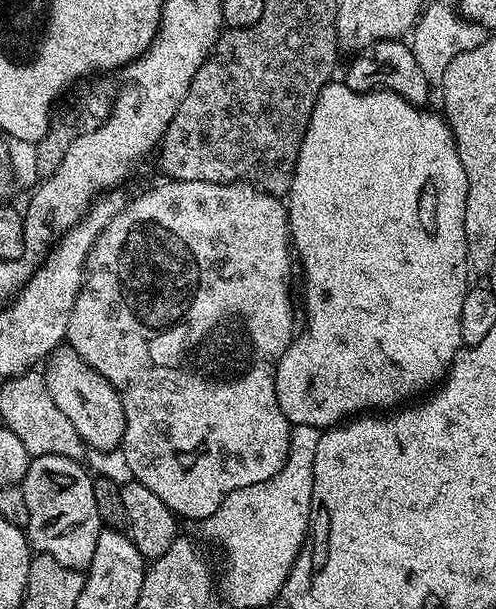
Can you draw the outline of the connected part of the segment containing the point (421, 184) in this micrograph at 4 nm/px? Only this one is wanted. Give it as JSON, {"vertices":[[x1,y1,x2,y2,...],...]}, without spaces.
{"vertices":[[343,81,325,84,317,97,317,105,313,109,313,117,309,121,309,129,301,145,287,207,287,217,291,221,291,242,297,252,298,262,299,259,303,262,308,295,307,328,304,331,302,328,292,338,275,374,275,385,281,385,281,389,277,389,277,397,281,397,279,404,292,425,330,429,364,413,398,408,415,397,410,395,423,390,426,392,446,379,451,363,464,346,461,337,461,305,469,290,467,242,463,220,467,178,446,118,442,114,434,115,431,111,423,110,427,109,410,103,392,91,354,91]]}

